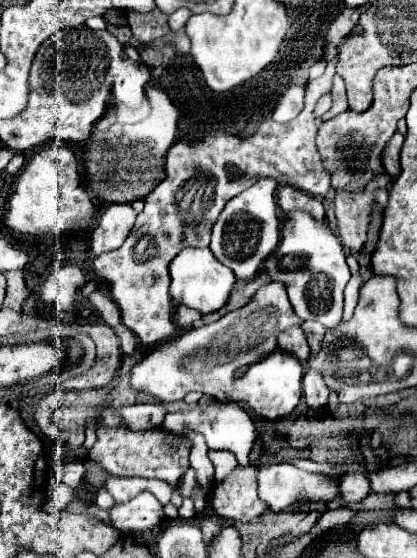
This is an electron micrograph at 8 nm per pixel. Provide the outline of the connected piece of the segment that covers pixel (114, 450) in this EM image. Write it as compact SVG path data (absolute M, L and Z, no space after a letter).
M106 413L106 417L102 417L102 425L98 427L98 441L90 449L90 459L100 463L110 475L116 477L162 479L174 485L188 469L188 453L190 441L172 431L166 429L132 431L126 429L126 425L122 425L122 421L114 417L114 413Z

